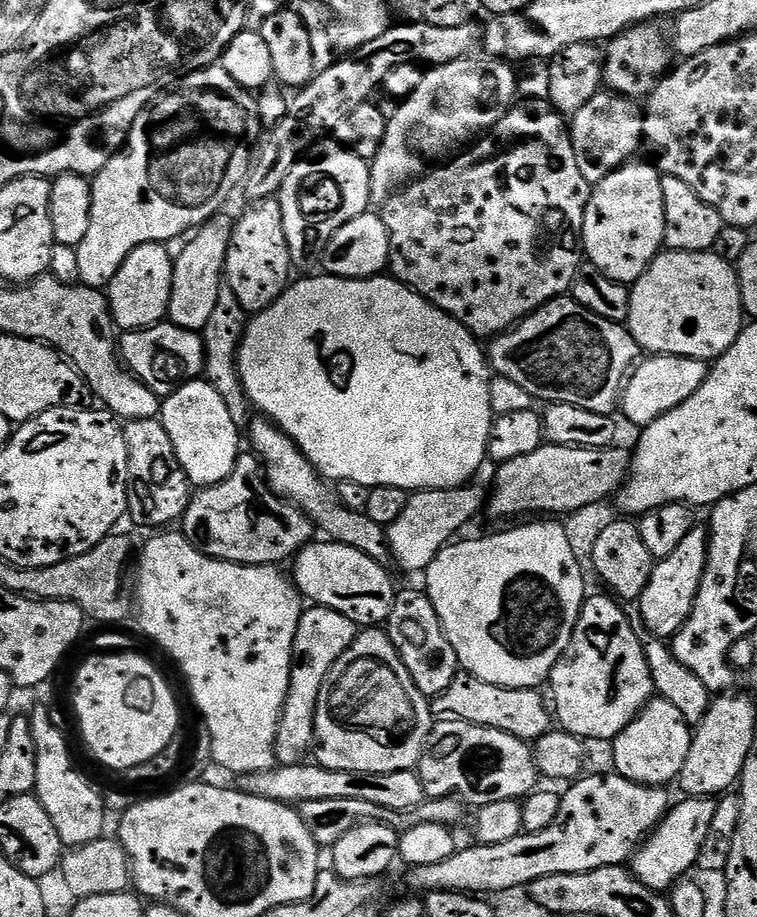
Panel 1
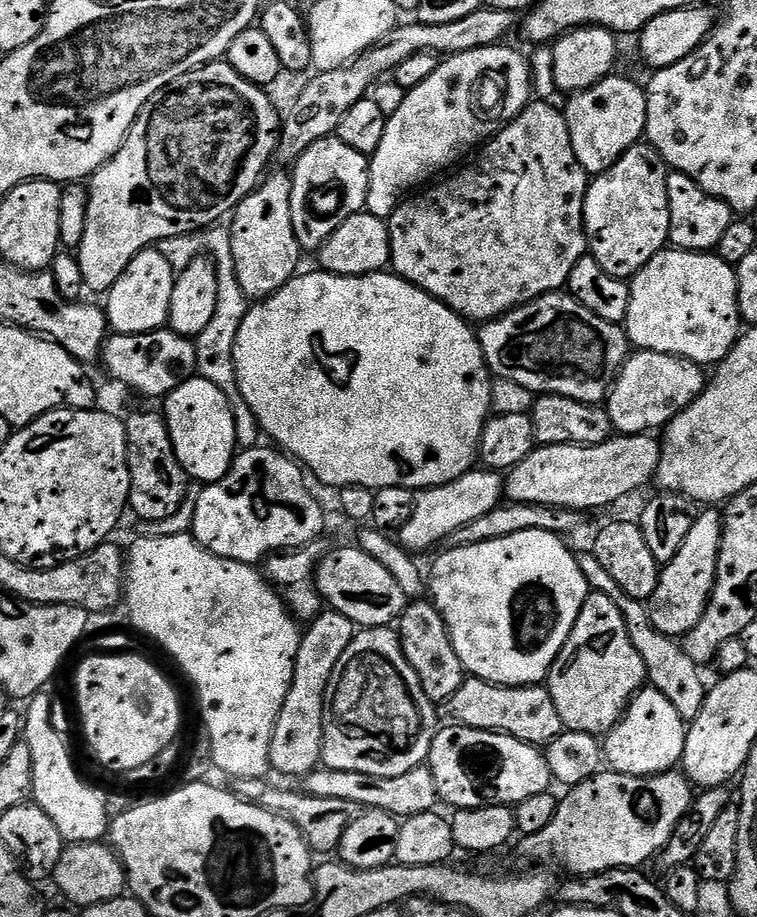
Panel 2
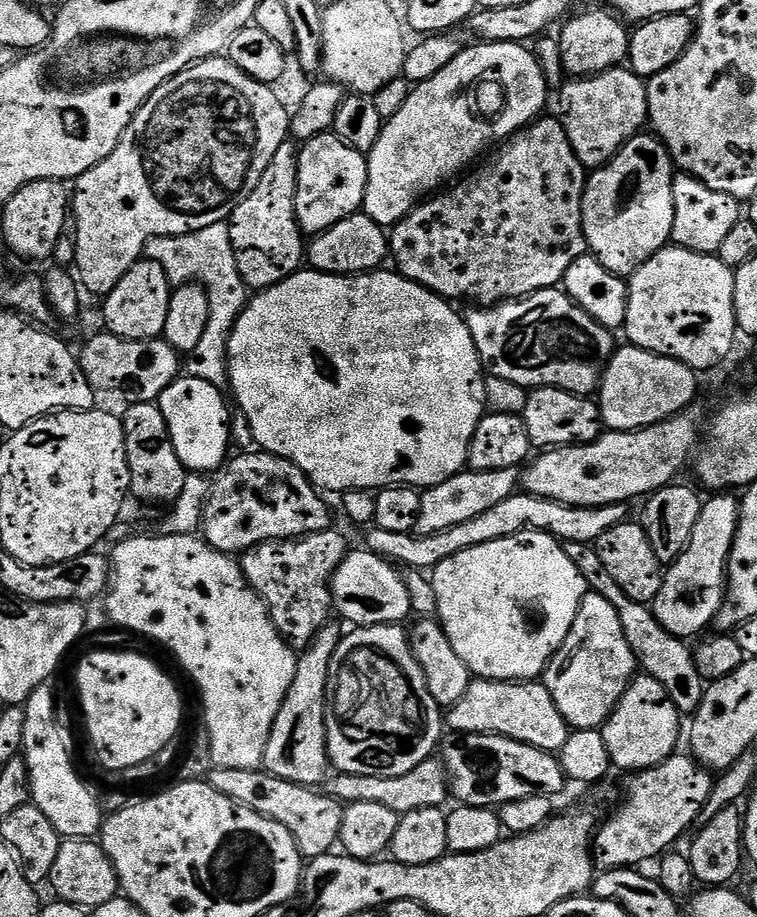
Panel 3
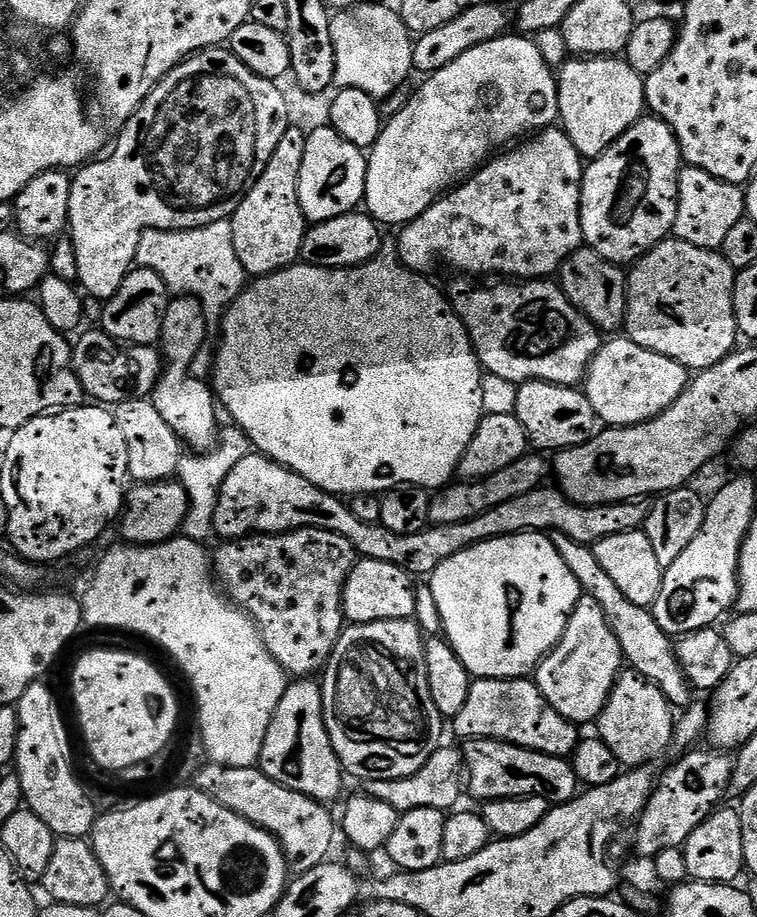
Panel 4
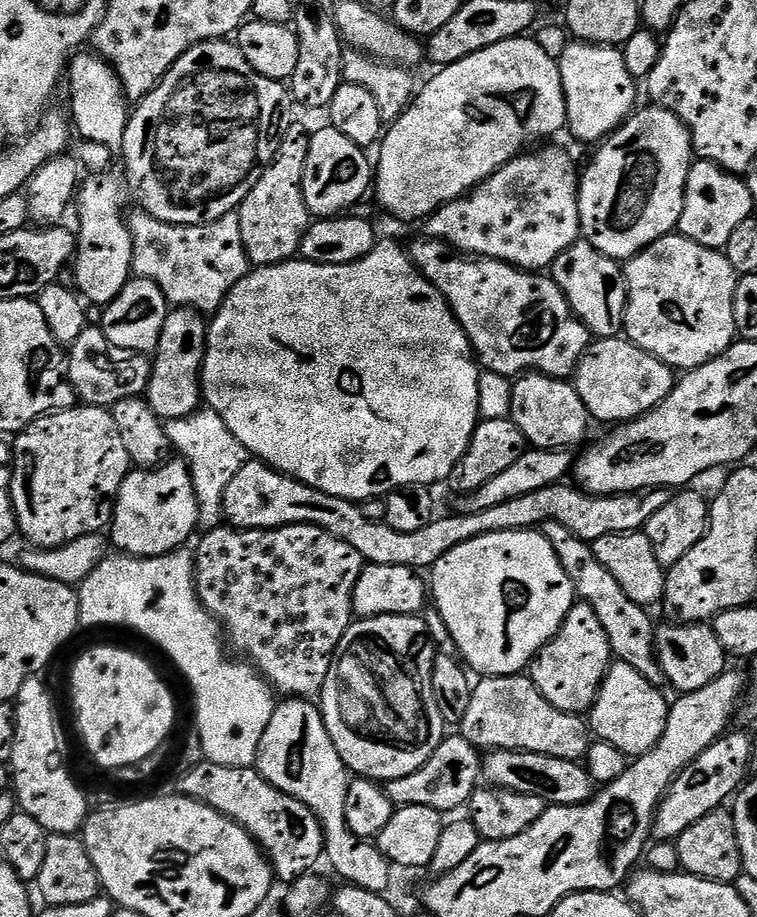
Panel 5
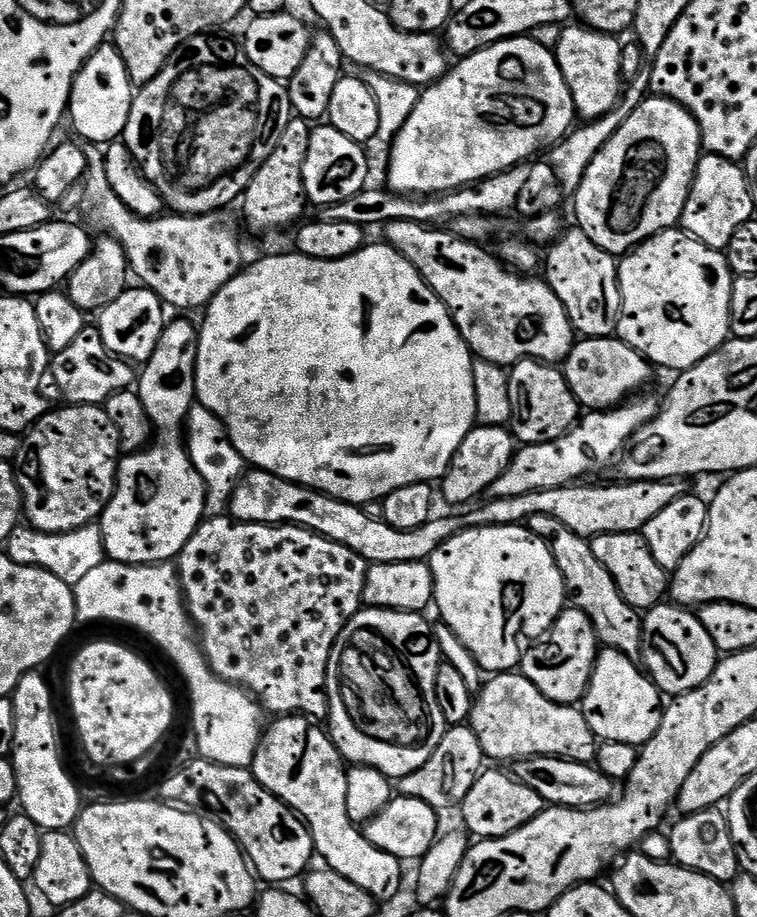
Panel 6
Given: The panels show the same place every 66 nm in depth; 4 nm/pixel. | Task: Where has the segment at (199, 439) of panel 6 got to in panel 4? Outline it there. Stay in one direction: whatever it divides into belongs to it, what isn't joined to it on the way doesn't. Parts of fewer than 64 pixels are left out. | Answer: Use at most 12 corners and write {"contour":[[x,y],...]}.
{"contour":[[221,429],[213,450],[180,456],[188,510],[180,531],[213,537],[222,482],[251,455],[248,436]]}

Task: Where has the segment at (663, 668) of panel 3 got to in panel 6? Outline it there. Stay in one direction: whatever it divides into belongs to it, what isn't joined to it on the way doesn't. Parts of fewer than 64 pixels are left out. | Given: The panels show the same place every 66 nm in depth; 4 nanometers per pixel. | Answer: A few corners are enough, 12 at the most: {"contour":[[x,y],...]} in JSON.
{"contour":[[562,522],[526,526],[550,538],[571,603],[597,641],[636,658],[644,647],[637,609],[622,598],[589,541]]}

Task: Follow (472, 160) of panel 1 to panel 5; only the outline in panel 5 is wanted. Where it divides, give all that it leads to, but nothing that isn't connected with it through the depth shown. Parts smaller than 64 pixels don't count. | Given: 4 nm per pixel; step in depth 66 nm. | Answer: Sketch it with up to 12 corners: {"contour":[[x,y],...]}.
{"contour":[[571,154],[517,156],[427,235],[537,274],[582,236]]}

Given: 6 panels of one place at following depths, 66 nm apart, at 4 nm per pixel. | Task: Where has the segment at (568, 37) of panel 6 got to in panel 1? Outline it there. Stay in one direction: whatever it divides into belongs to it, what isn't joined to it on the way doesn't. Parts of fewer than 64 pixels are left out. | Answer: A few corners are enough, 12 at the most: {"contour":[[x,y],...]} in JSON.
{"contour":[[602,90],[570,117],[595,186],[639,153],[644,113]]}

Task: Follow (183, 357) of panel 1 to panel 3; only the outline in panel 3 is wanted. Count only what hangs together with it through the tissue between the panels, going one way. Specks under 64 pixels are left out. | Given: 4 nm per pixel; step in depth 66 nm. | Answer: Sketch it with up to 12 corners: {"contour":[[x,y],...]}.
{"contour":[[100,330],[79,349],[93,388],[150,404],[181,375],[163,338]]}

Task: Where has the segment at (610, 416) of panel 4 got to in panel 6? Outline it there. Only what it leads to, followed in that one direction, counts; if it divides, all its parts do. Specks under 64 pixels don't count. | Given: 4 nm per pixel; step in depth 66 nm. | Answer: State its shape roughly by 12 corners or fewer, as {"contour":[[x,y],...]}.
{"contour":[[577,339],[562,361],[584,410],[618,408],[652,380],[625,340]]}

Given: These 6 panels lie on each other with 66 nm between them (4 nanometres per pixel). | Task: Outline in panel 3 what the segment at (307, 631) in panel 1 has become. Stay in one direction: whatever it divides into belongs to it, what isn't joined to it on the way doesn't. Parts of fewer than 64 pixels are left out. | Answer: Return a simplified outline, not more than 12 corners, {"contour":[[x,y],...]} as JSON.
{"contour":[[329,622],[297,659],[263,767],[305,786],[329,779]]}

